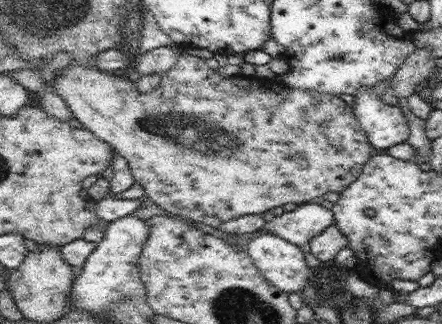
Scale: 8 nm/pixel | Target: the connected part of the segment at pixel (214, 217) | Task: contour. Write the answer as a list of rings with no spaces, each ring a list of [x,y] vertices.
[[[182,52],[180,58],[176,60],[176,64],[168,72],[162,74],[160,84],[152,92],[140,92],[134,82],[122,80],[122,78],[106,74],[106,72],[100,72],[98,68],[82,68],[82,66],[74,66],[74,64],[70,64],[68,68],[62,68],[54,76],[54,90],[66,102],[68,110],[74,114],[74,118],[80,122],[80,126],[84,130],[90,130],[98,140],[110,144],[114,154],[120,154],[128,162],[134,182],[144,188],[144,196],[148,196],[148,200],[152,200],[156,206],[160,206],[162,210],[166,210],[170,214],[176,214],[180,218],[194,220],[200,224],[208,224],[212,228],[216,228],[216,226],[220,226],[232,218],[246,216],[246,214],[260,214],[262,216],[266,210],[274,210],[276,206],[282,206],[286,202],[300,206],[300,204],[308,204],[308,200],[322,196],[326,192],[342,194],[362,174],[364,164],[376,152],[376,148],[370,144],[366,132],[358,124],[356,116],[352,116],[352,110],[338,96],[320,94],[314,90],[290,88],[284,82],[270,80],[270,78],[256,78],[256,76],[242,76],[242,74],[240,76],[238,74],[236,76],[220,76],[216,70],[210,70],[206,66],[206,60],[200,60],[198,56],[192,56],[186,52]]]

